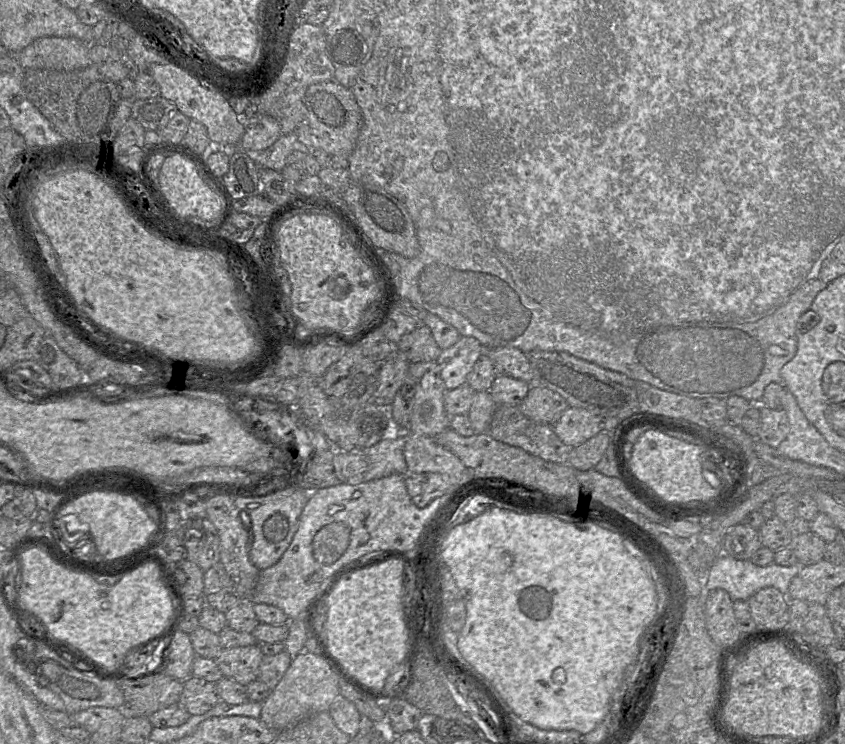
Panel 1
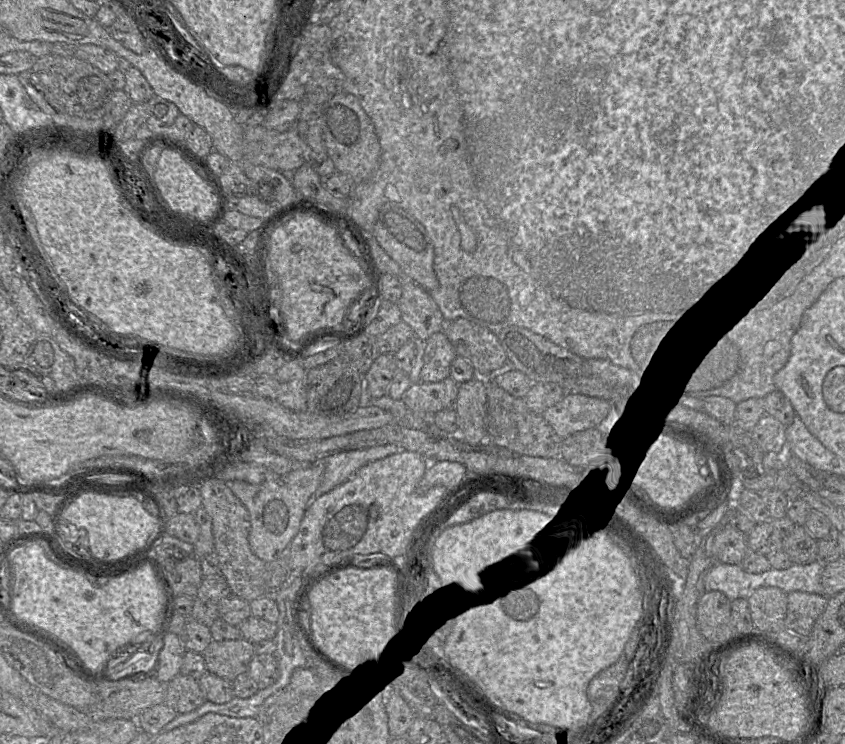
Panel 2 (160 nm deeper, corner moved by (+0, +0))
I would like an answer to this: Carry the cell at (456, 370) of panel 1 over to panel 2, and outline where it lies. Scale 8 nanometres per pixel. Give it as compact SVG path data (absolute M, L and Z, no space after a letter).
M443 331L434 333L425 341L420 381L435 383L450 377L450 366L458 356Z

